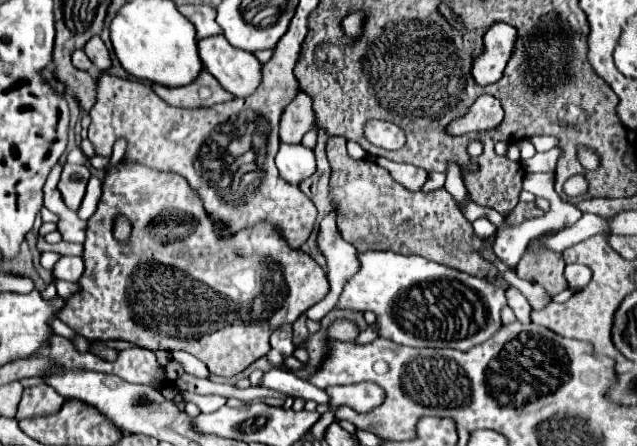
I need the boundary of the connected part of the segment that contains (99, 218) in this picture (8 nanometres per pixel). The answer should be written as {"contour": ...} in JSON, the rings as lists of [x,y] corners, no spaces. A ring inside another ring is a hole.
{"contour":[[[119,162],[117,166],[107,170],[97,212],[87,222],[87,240],[85,240],[85,248],[83,248],[85,272],[77,282],[79,292],[75,292],[73,296],[69,296],[65,300],[65,308],[57,314],[57,318],[61,322],[65,322],[69,328],[73,328],[77,334],[85,336],[87,340],[127,340],[145,350],[167,350],[167,352],[185,350],[185,352],[197,356],[201,362],[205,362],[207,368],[211,370],[211,374],[223,376],[223,378],[237,376],[239,372],[243,372],[247,366],[251,366],[255,360],[259,360],[261,356],[265,356],[271,350],[269,336],[279,326],[293,324],[301,314],[305,314],[311,306],[315,306],[321,298],[327,296],[329,282],[327,282],[325,270],[321,266],[317,266],[317,262],[311,256],[307,256],[301,250],[291,250],[285,244],[285,240],[281,240],[279,232],[273,230],[273,226],[269,226],[265,222],[257,224],[251,230],[241,230],[239,234],[235,234],[235,238],[229,238],[229,240],[219,240],[217,230],[219,230],[219,224],[207,216],[201,200],[197,198],[197,194],[191,190],[191,186],[185,182],[183,176],[173,174],[173,172],[159,172],[159,170],[153,170],[153,168],[137,164],[137,162]],[[117,216],[125,216],[131,222],[133,234],[129,236],[129,244],[121,244],[119,240],[113,238],[113,224],[115,224]]]}

